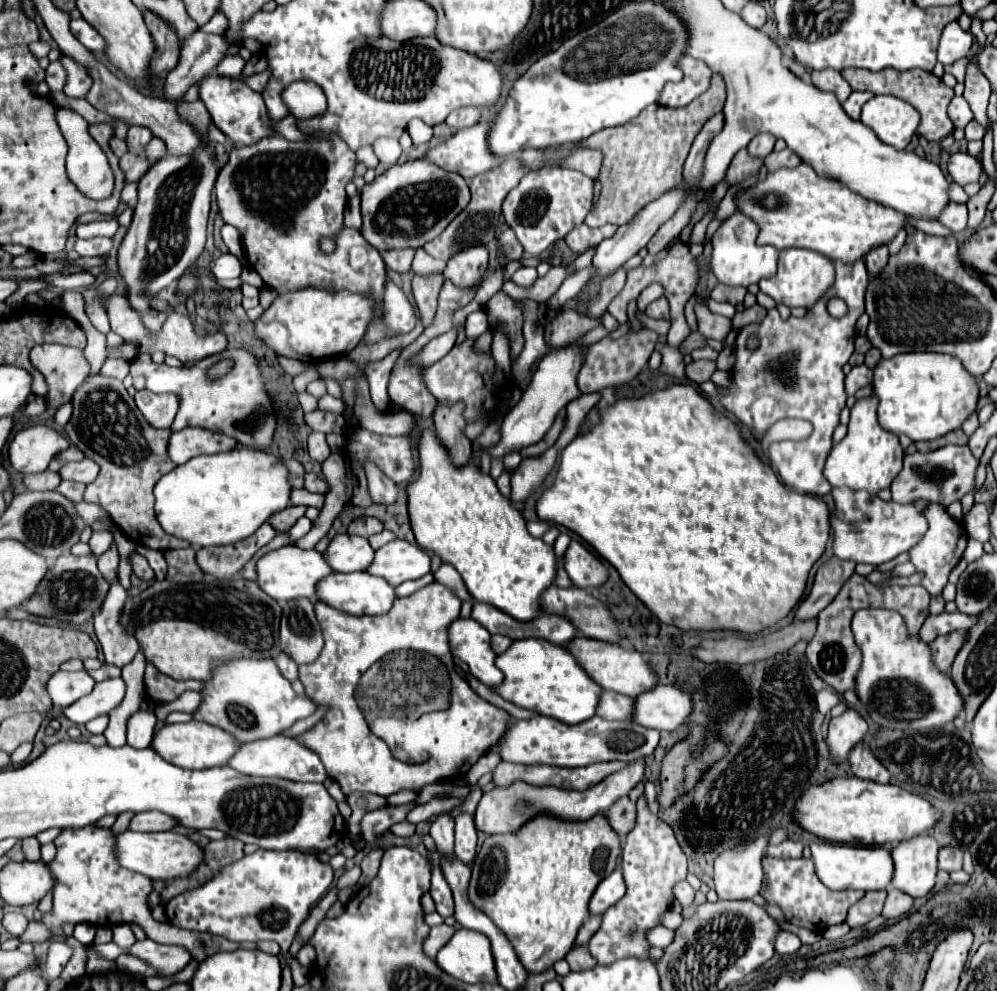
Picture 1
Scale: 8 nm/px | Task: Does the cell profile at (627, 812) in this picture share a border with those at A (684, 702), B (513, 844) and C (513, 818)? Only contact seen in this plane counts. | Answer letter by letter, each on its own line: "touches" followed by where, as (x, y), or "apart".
A: apart
B: touches (611, 828)
C: touches (614, 803)

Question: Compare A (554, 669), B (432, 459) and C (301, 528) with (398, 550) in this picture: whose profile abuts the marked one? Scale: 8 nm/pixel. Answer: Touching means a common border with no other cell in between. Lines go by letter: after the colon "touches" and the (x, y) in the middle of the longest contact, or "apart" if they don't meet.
A: apart
B: touches (423, 548)
C: apart

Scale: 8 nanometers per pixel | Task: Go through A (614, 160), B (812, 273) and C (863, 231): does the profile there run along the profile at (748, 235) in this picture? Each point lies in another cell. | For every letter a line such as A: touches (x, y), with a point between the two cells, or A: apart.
A: apart
B: touches (775, 270)
C: touches (757, 232)

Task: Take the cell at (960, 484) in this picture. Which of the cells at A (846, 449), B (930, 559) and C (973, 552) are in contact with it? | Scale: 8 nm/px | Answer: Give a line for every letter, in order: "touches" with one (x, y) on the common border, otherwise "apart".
A: touches (898, 473)
B: touches (939, 503)
C: apart

